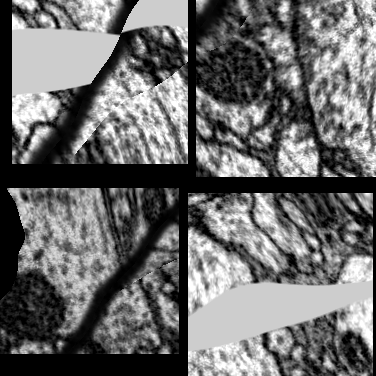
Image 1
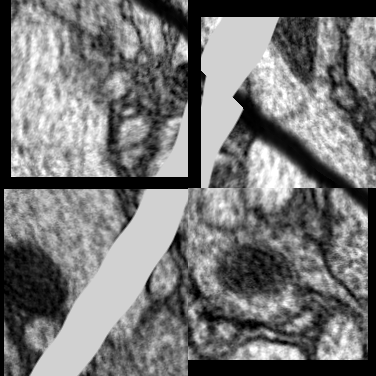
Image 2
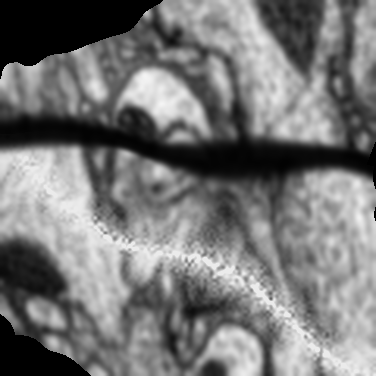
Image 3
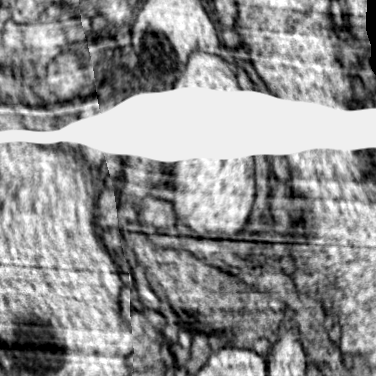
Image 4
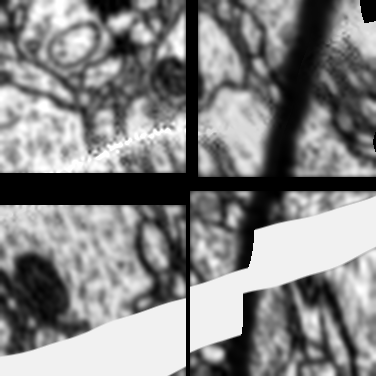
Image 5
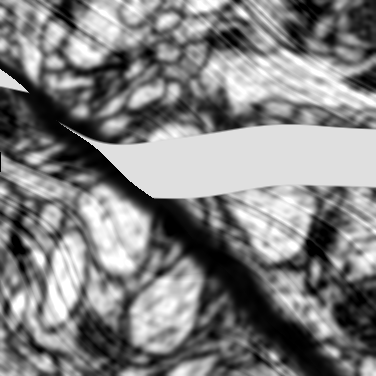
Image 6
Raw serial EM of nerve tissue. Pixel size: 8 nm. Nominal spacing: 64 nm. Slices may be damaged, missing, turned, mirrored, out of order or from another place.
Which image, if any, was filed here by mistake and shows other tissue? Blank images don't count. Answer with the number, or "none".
6

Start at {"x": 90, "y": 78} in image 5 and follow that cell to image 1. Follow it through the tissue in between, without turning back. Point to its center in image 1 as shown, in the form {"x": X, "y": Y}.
{"x": 279, "y": 340}

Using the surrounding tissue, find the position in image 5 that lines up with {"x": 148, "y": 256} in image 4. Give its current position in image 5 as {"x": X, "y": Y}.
{"x": 197, "y": 232}

